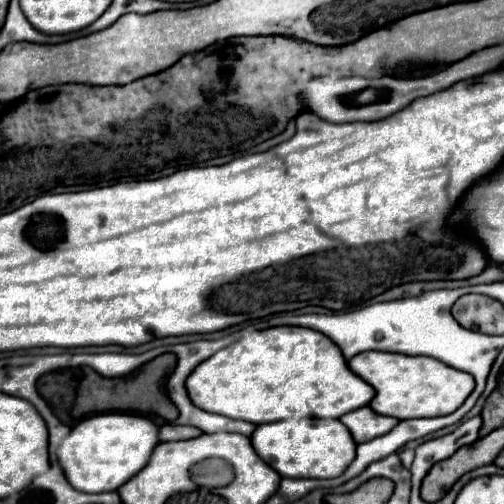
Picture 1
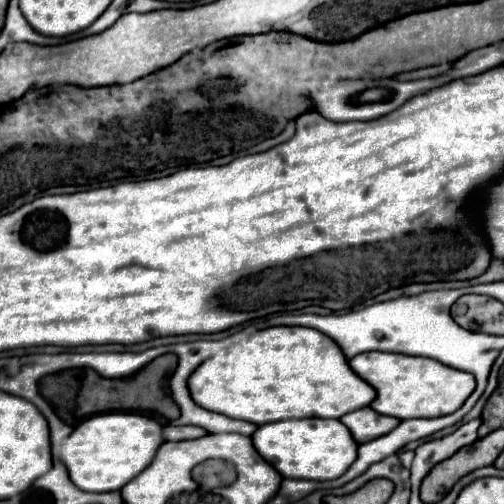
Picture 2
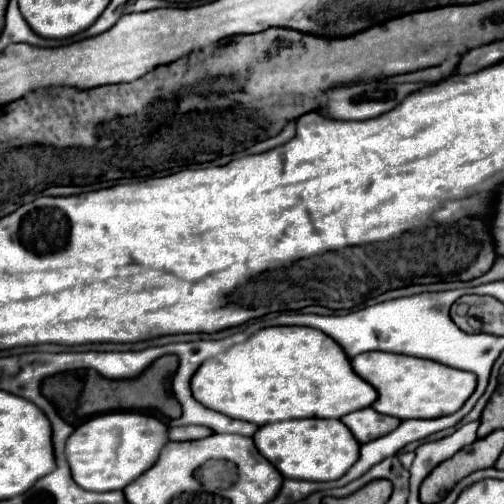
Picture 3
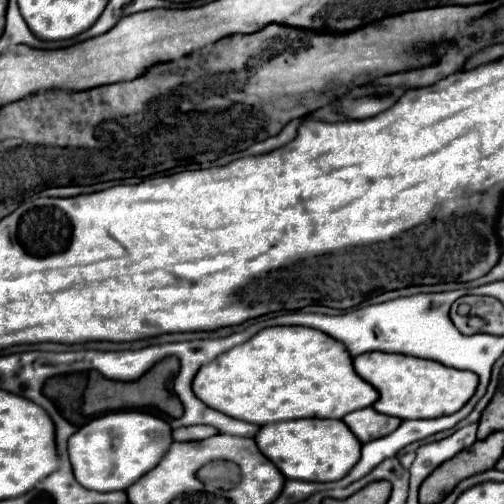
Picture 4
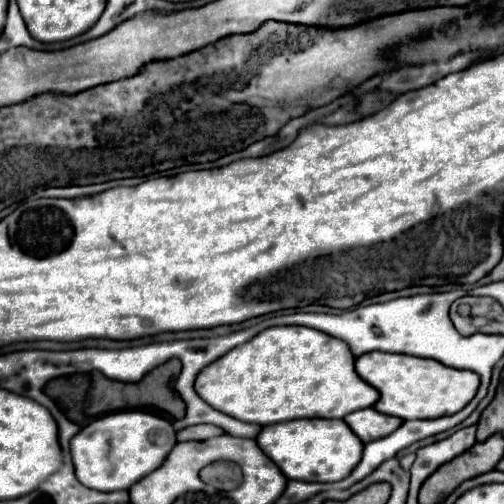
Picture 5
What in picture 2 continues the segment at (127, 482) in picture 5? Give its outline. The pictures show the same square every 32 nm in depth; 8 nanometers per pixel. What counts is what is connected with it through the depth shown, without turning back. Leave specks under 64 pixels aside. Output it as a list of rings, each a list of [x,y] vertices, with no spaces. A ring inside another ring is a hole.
[[[112,412],[98,414],[78,424],[72,434],[62,442],[60,458],[68,470],[72,484],[84,492],[112,492],[120,490],[128,480],[136,478],[164,442],[160,438],[162,426],[142,414]]]

